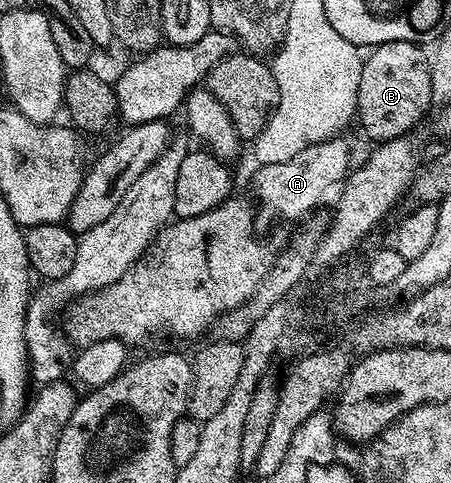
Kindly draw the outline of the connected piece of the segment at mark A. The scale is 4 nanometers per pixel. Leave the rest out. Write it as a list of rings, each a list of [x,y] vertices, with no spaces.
[[[345,138],[324,140],[315,146],[307,146],[307,150],[299,150],[299,154],[287,162],[263,164],[256,170],[258,172],[253,176],[253,188],[257,191],[256,203],[260,215],[262,212],[265,216],[278,216],[281,220],[297,220],[300,216],[307,215],[349,175],[349,144]]]

